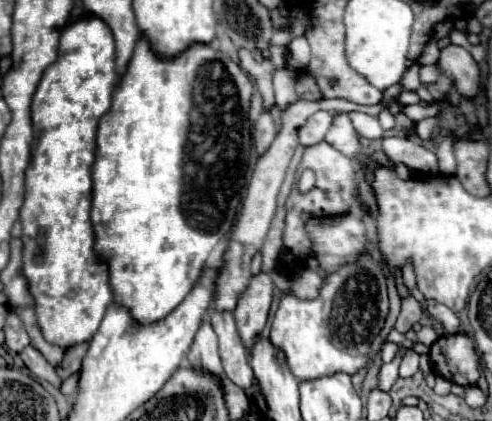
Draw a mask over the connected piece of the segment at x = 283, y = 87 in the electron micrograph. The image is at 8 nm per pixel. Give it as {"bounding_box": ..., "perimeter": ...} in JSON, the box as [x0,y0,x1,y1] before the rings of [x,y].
{"bounding_box":[273,71,299,109],"perimeter":[[[277,71],[273,75],[273,85],[275,85],[275,103],[283,109],[287,107],[287,103],[291,103],[291,99],[299,99],[297,89],[295,89],[295,81],[297,77],[291,73],[283,73]]]}

